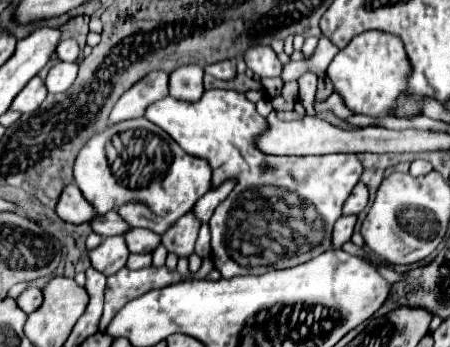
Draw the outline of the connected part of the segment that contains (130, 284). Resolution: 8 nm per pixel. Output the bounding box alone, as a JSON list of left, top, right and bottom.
[101,265,182,331]

